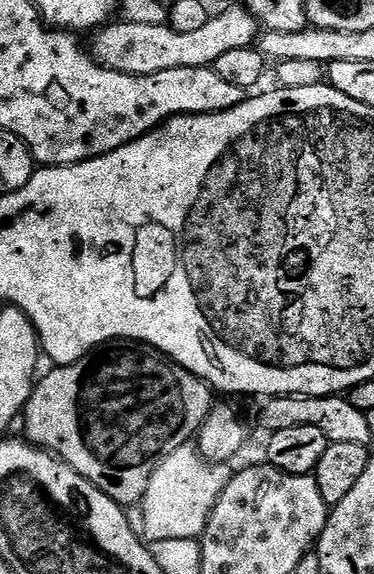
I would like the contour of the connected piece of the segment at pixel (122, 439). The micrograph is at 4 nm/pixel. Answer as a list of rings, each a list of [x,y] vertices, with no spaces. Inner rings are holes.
[[[116,347],[97,348],[82,360],[75,361],[73,365],[62,365],[53,368],[51,370],[53,373],[46,374],[44,378],[41,376],[35,382],[32,396],[28,398],[28,403],[24,407],[22,422],[24,421],[25,427],[28,428],[28,433],[26,432],[27,440],[55,453],[65,465],[69,465],[71,469],[78,471],[78,475],[82,475],[90,483],[94,483],[94,487],[98,487],[103,493],[110,495],[110,499],[114,499],[119,505],[131,507],[135,501],[137,504],[143,498],[152,478],[152,472],[156,470],[161,458],[171,450],[185,448],[191,442],[188,440],[191,437],[193,440],[199,434],[200,427],[204,424],[210,412],[210,404],[208,405],[210,386],[207,381],[201,381],[199,377],[195,377],[193,373],[186,371],[175,361],[169,361],[164,354],[151,347],[112,348]]]

